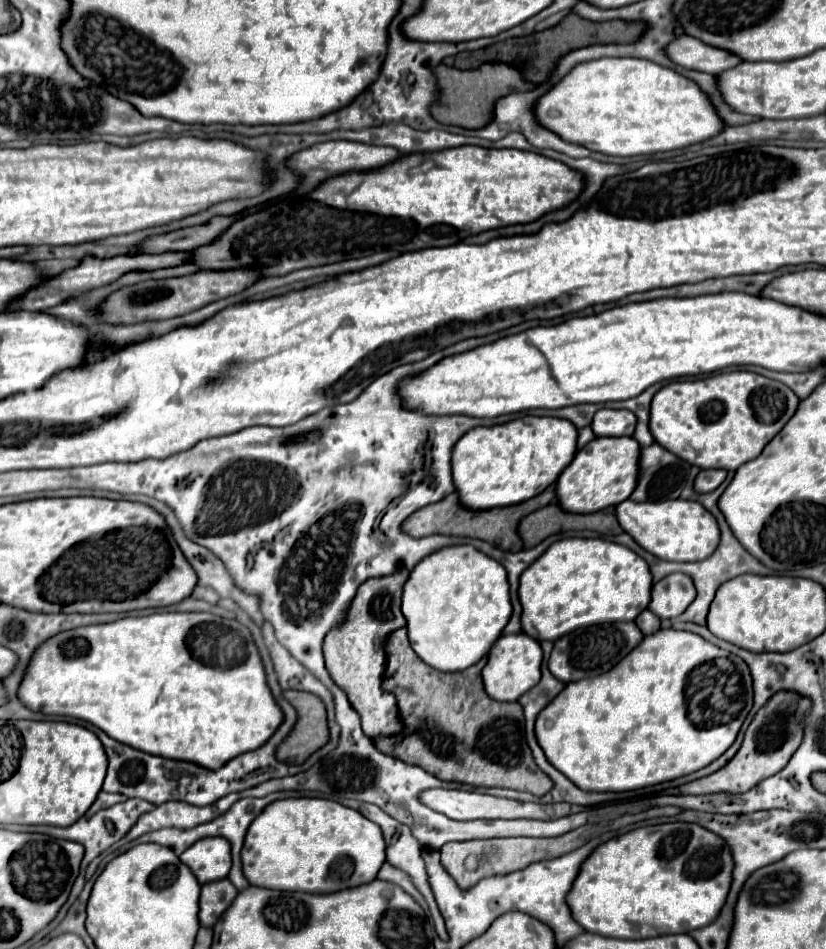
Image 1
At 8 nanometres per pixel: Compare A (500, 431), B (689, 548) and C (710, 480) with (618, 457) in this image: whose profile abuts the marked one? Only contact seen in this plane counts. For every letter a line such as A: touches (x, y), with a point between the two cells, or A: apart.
A: touches (565, 467)
B: touches (621, 501)
C: apart

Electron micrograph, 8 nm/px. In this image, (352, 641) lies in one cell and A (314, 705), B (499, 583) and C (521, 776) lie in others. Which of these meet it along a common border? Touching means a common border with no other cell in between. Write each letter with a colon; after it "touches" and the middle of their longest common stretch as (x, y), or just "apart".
A: apart
B: touches (401, 599)
C: touches (382, 680)

